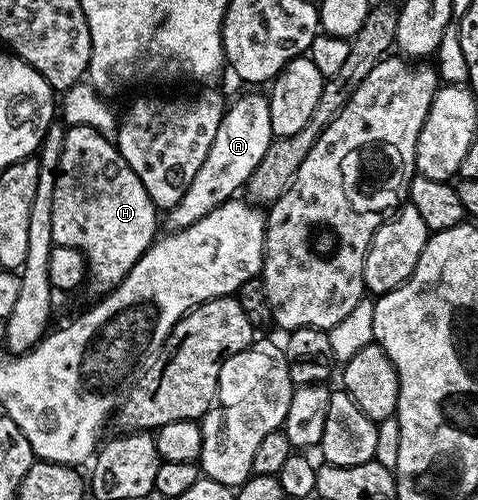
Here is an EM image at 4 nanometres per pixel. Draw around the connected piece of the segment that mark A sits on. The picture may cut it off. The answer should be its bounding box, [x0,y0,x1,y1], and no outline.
[164,91,275,230]

